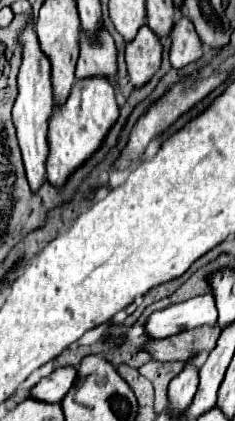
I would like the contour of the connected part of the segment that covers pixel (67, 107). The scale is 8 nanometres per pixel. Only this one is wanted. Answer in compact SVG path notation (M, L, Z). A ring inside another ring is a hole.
M88 77L78 79L72 85L72 91L64 103L54 103L52 115L48 121L48 159L46 159L46 177L52 185L62 185L66 177L80 167L102 143L108 129L118 119L118 103L112 83L106 77Z

